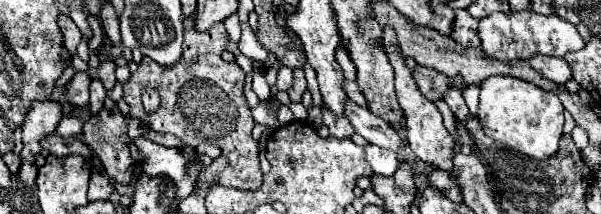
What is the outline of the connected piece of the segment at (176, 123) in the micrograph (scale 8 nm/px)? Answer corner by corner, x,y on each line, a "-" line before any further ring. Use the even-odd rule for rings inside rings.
193,17
185,19
185,31
189,31
189,37
185,39
185,51
177,65
161,69
153,59
143,57
137,71
131,73
129,81
123,85
123,99
131,107
131,117
143,121
151,131
171,133
187,145
199,145
201,141
217,143
223,157
229,161
225,173
217,175
217,183
233,189
259,189
263,173
259,169
257,141
251,137
255,121
243,97
245,73
237,63
225,63
221,59
221,53
227,49
229,33
223,21
199,33
-
146,87
157,87
161,97
153,113
147,113
141,101
141,91

